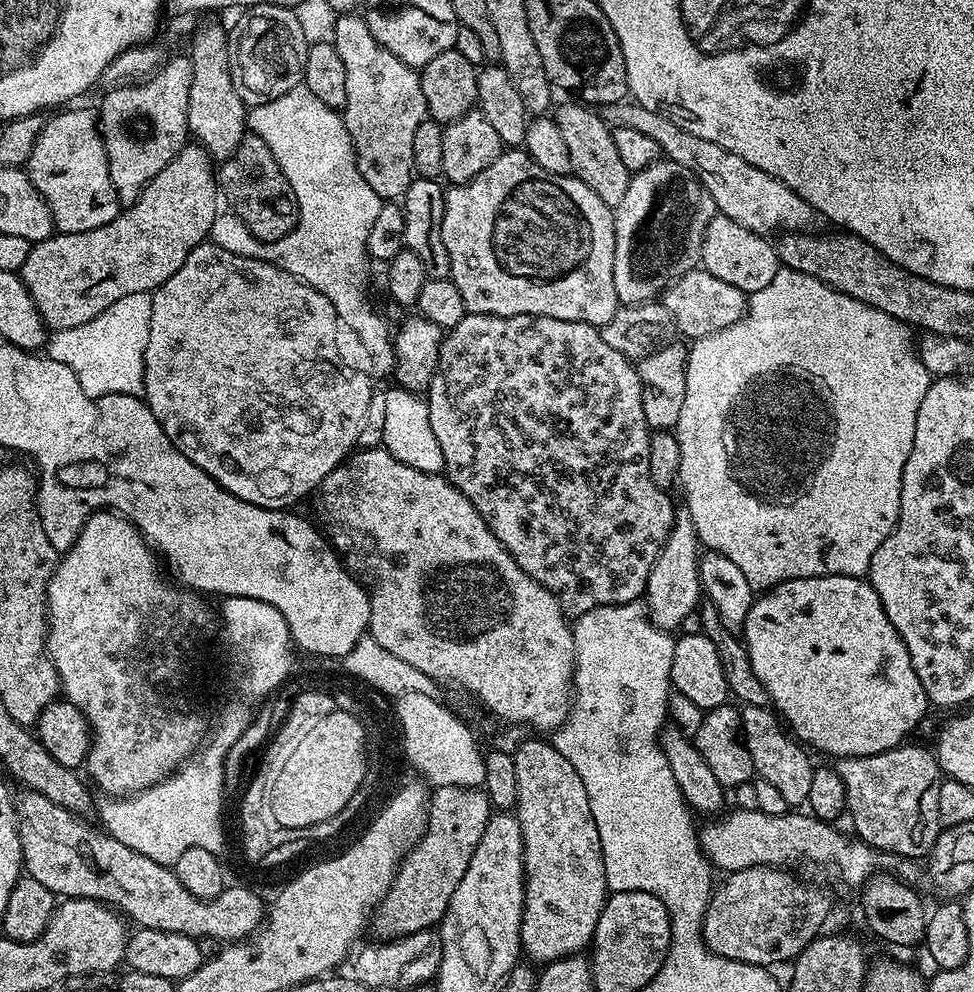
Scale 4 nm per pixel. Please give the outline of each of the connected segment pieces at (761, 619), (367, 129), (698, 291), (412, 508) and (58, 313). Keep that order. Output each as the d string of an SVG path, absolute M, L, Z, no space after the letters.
M815 576L814 578L794 578L753 599L750 610L744 619L742 633L744 647L750 654L750 666L754 666L754 675L762 686L766 686L771 707L782 717L783 723L790 729L791 735L801 745L809 749L817 748L831 758L847 758L849 756L873 756L889 752L892 748L901 747L909 739L908 736L920 724L920 719L930 709L930 701L922 682L918 682L918 674L914 674L914 662L910 662L910 650L906 650L906 642L894 630L890 618L886 618L886 610L878 598L878 594L867 579L859 576Z
M340 14L335 19L330 42L346 65L346 106L342 115L356 151L356 165L381 201L399 201L414 179L414 130L428 116L419 71L394 58L370 34L363 15Z
M702 266L691 268L669 284L662 293L662 303L670 310L675 331L688 336L684 338L689 341L734 326L734 322L746 315L746 293L738 290L738 286L730 286L730 282L722 282L722 278L714 278Z
M379 446L377 448L363 448L353 451L348 459L343 460L337 468L324 479L323 487L319 489L318 497L320 501L316 504L316 512L320 515L319 523L322 525L323 531L326 533L331 545L335 548L341 560L344 561L344 567L361 581L365 588L368 589L368 601L370 602L370 622L368 623L368 632L373 640L378 642L385 650L390 650L395 657L402 659L403 662L408 662L415 669L420 670L422 674L426 674L430 679L437 682L441 686L453 684L456 688L461 688L464 692L469 692L476 700L481 700L494 715L500 720L505 720L508 724L529 724L532 728L537 728L537 733L548 734L563 724L564 719L568 716L568 709L572 707L572 674L576 671L576 651L574 650L574 638L572 637L572 624L569 617L566 615L560 603L556 600L555 594L550 590L546 590L538 582L534 582L534 578L530 578L530 574L526 574L522 570L522 566L518 566L518 562L514 562L514 558L502 546L502 542L498 542L498 538L494 538L494 534L490 530L490 526L486 526L486 522L482 518L482 514L478 514L478 510L474 510L474 506L470 502L470 498L466 498L466 494L462 494L449 482L448 477L443 474L434 472L423 472L422 470L414 470L414 466L406 466L402 462L398 462L398 458L394 458L394 454L390 454Z
M189 142L184 145L184 149L165 168L158 170L158 174L154 174L154 178L145 186L136 202L127 205L106 226L98 226L98 230L86 230L85 232L61 232L47 236L45 240L35 241L30 254L26 254L26 262L20 267L18 275L24 281L26 290L30 294L30 298L34 302L34 306L38 310L40 317L44 320L45 325L52 330L82 326L83 323L90 322L92 318L96 318L98 314L102 314L108 306L113 306L115 300L118 298L123 298L128 294L142 294L144 292L151 294L163 286L166 278L170 278L175 274L178 266L182 266L182 262L186 262L186 254L190 254L190 250L194 250L199 244L203 244L209 239L210 233L214 228L212 223L216 220L216 196L218 200L218 176L214 171L212 157L199 144Z

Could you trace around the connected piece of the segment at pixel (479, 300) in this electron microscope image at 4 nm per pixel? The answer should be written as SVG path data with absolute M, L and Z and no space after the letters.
M505 150L501 152L500 157L494 163L486 166L486 170L482 170L482 174L478 174L478 178L474 178L468 184L451 185L445 191L444 213L442 214L442 242L446 246L446 254L450 254L450 279L454 282L454 286L458 286L458 294L462 294L465 313L473 312L474 314L490 314L491 316L545 316L546 318L562 318L566 322L586 322L587 324L593 324L596 328L600 329L603 324L610 322L610 318L614 318L616 309L621 307L618 294L614 290L616 218L613 209L608 208L606 202L602 202L602 198L598 198L598 194L594 194L594 190L590 190L590 186L586 186L586 182L582 182L571 174L563 176L562 174L550 174L550 170L542 170L542 166L538 166L538 162L534 162L534 158L530 158L528 153L523 150Z

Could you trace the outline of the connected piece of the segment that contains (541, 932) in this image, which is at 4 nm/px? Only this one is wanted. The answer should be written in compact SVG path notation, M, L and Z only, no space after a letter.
M544 738L536 739L540 740L522 741L514 748L512 757L514 771L518 773L518 798L514 815L522 830L524 847L524 913L520 927L520 947L533 965L543 966L583 953L591 945L598 918L610 893L606 882L606 866L600 853L602 842L598 838L598 826L594 826L594 814L590 814L586 786L582 786L578 770L574 770L574 766L570 766L570 762L558 754L551 742Z

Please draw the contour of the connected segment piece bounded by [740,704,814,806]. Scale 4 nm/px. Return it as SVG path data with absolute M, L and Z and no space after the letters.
M745 704L740 708L740 727L744 745L746 750L750 750L750 758L754 762L755 775L761 780L772 783L790 806L807 805L814 761L807 756L809 753L789 735L781 717L769 707Z

